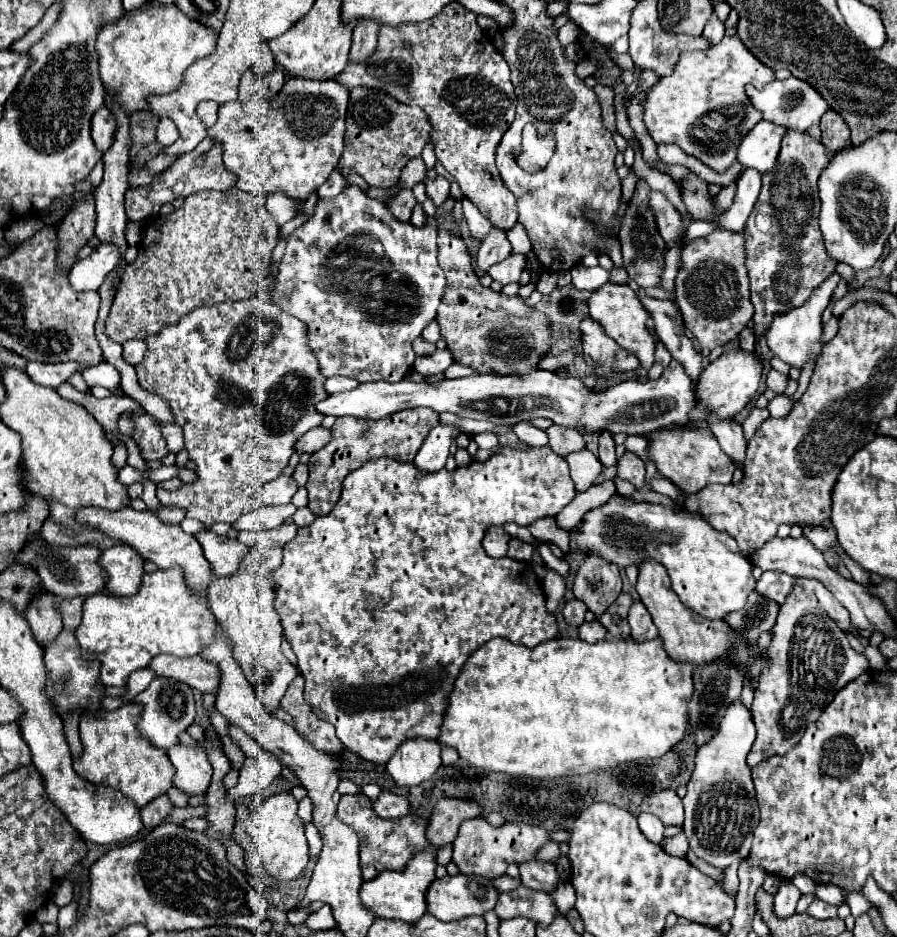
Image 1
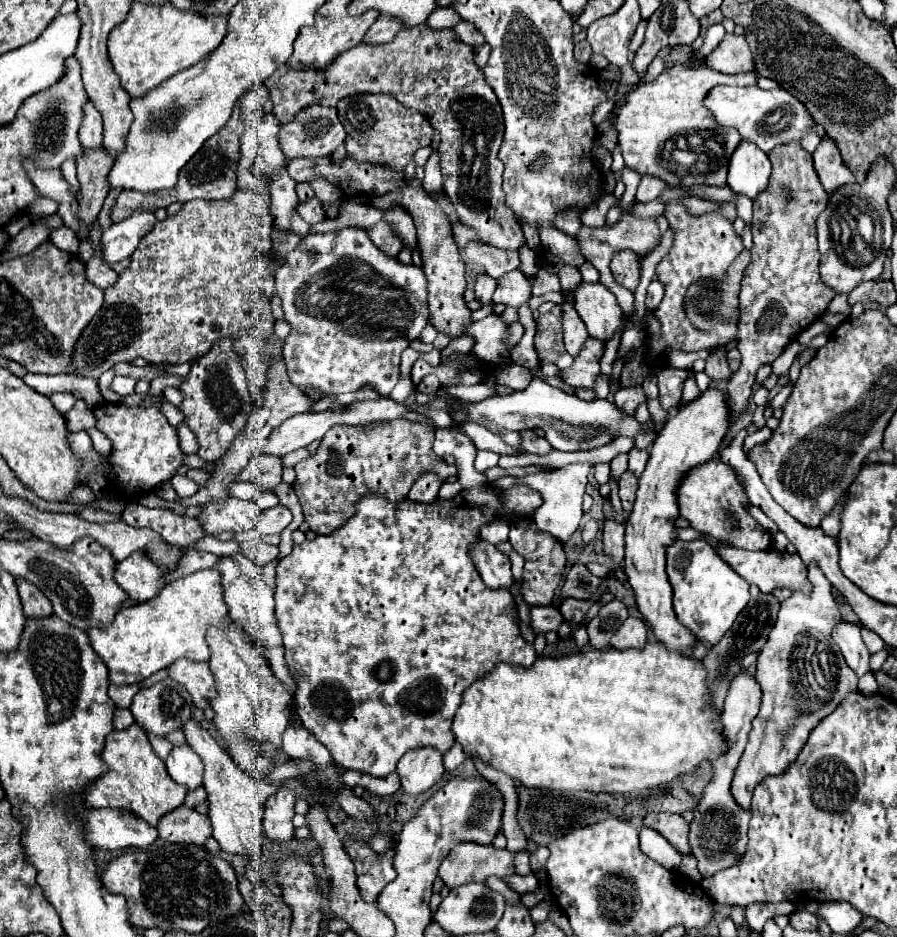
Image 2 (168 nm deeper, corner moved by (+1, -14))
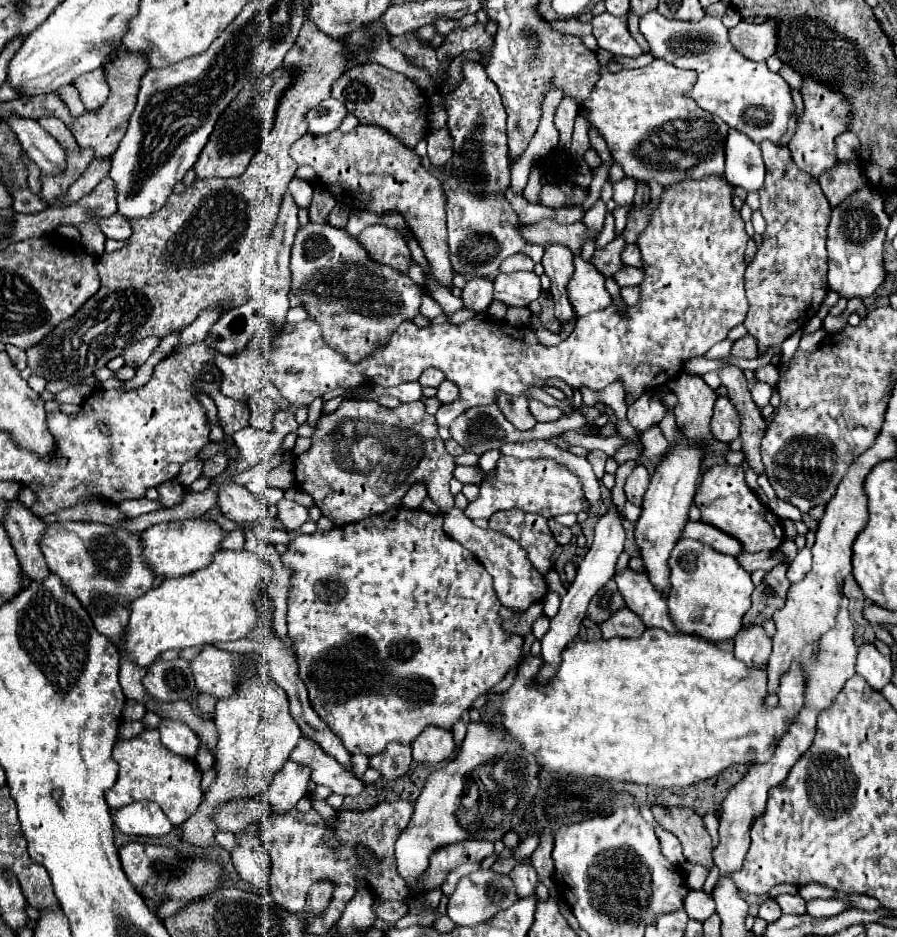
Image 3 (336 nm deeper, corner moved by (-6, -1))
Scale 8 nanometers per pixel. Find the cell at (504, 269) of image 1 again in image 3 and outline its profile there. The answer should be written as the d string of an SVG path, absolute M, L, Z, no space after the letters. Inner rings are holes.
M534 271L500 273L494 281L494 299L506 305L528 307L530 301L538 299L540 291L540 279Z

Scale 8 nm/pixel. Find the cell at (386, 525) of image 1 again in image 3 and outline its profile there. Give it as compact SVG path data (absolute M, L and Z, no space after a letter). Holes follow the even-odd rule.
M396 507L390 513L368 517L360 523L348 523L342 527L334 527L330 531L316 531L310 535L296 535L294 541L288 543L288 549L282 553L284 567L292 569L290 589L288 589L288 637L294 643L300 677L306 683L310 703L320 719L338 735L350 755L378 755L384 751L388 743L404 743L410 745L426 727L442 727L452 729L452 725L462 717L464 711L472 707L472 703L488 693L496 683L500 683L510 669L514 669L522 661L522 645L524 639L520 635L508 635L502 627L500 617L500 599L496 599L496 591L492 589L492 577L484 571L482 563L456 539L444 533L442 529L444 515L428 513L424 509L406 509Z

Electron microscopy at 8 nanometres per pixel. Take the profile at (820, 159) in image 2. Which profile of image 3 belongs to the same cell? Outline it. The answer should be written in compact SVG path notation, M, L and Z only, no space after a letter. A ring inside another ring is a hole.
M838 161L832 169L826 169L824 175L818 177L818 183L832 207L842 203L856 189L864 187L866 181L868 179L862 167L858 163L846 163L846 161Z

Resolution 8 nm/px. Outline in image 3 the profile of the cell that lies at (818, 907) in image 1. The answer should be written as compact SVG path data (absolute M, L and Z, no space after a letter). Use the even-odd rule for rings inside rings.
M780 895L776 901L782 907L782 913L792 913L792 915L806 913L806 901L800 899L800 895Z

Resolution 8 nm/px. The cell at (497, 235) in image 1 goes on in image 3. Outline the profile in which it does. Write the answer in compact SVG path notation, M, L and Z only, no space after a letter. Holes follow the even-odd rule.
M470 279L462 291L464 307L474 309L476 313L488 309L492 303L492 287L494 283L490 279Z

